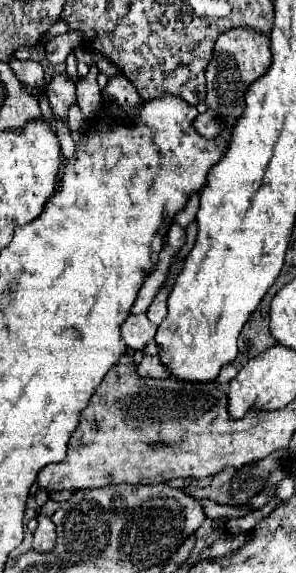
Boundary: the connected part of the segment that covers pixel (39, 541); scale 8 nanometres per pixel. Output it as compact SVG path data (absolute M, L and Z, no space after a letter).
M39 516L39 526L35 530L35 536L33 536L33 550L37 552L51 552L57 544L57 536L55 536L55 524L51 518L47 516Z

